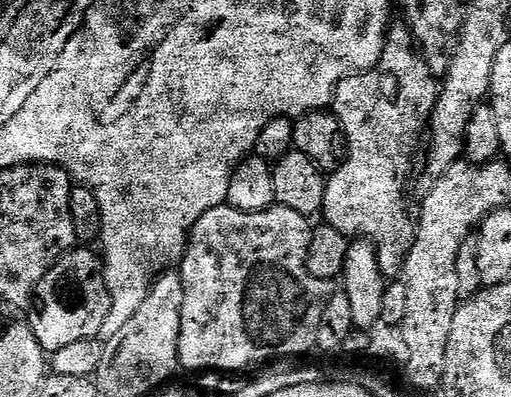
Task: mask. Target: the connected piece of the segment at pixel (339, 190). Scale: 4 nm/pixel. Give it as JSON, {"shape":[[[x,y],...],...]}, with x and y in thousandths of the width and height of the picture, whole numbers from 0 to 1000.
{"shape":[[[791,60],[763,63],[753,91],[753,118],[746,126],[742,151],[728,166],[714,186],[689,186],[685,196],[673,196],[663,214],[652,224],[652,242],[648,249],[648,282],[659,295],[659,310],[667,317],[667,332],[675,353],[675,385],[658,428],[642,441],[636,461],[636,491],[632,494],[628,514],[628,539],[634,557],[648,574],[656,574],[665,589],[681,594],[691,605],[712,605],[734,622],[736,657],[740,675],[748,693],[769,695],[783,693],[785,668],[793,660],[793,635],[800,627],[804,607],[804,539],[793,531],[793,466],[800,458],[800,436],[808,428],[808,385],[816,378],[816,355],[824,348],[824,327],[834,325],[836,305],[847,282],[847,264],[855,257],[859,234],[857,209],[845,207],[843,179],[838,159],[824,144],[808,101],[808,86],[802,83],[798,65]]]}

